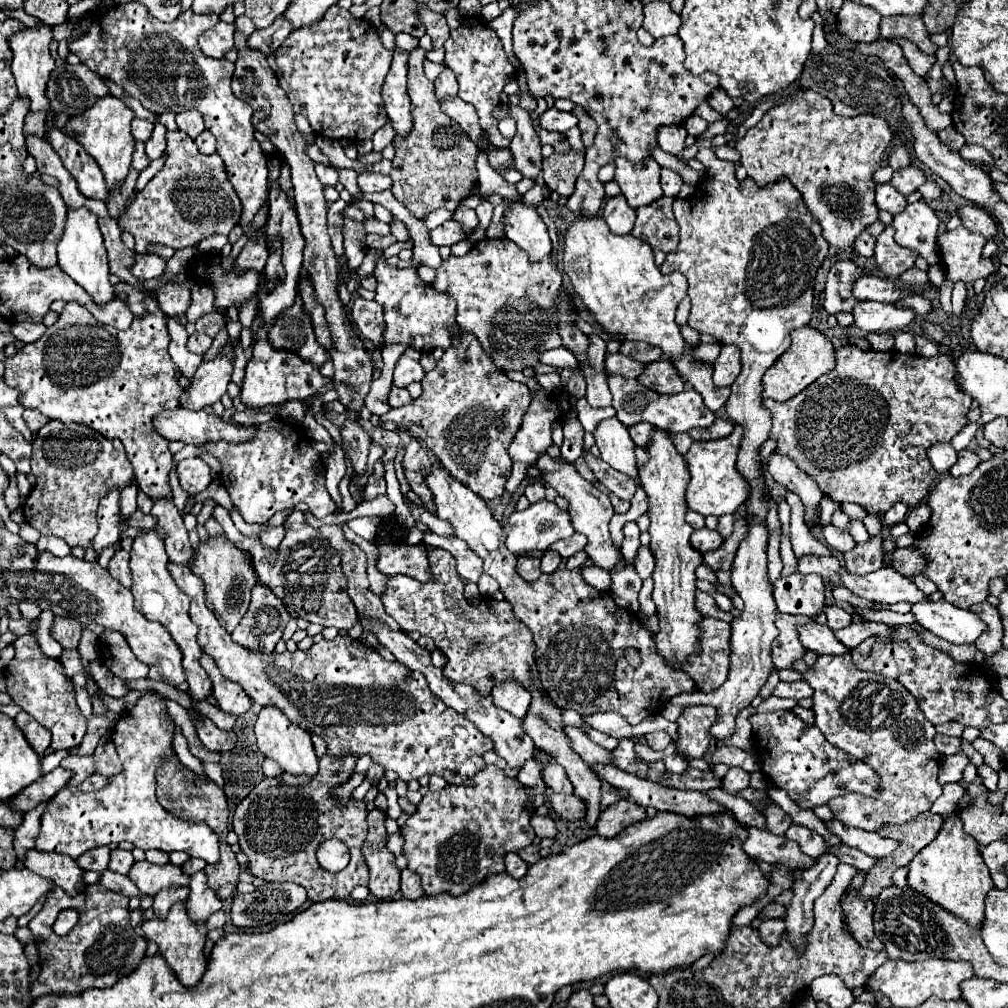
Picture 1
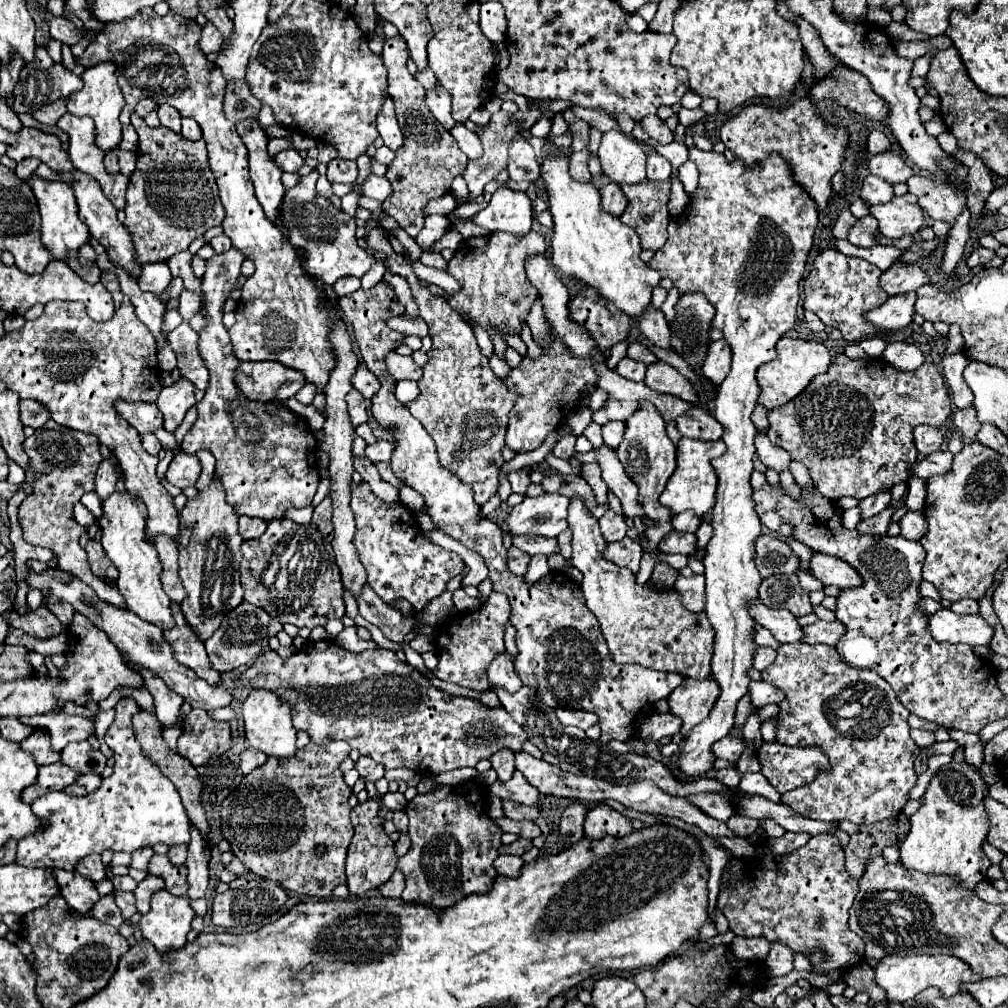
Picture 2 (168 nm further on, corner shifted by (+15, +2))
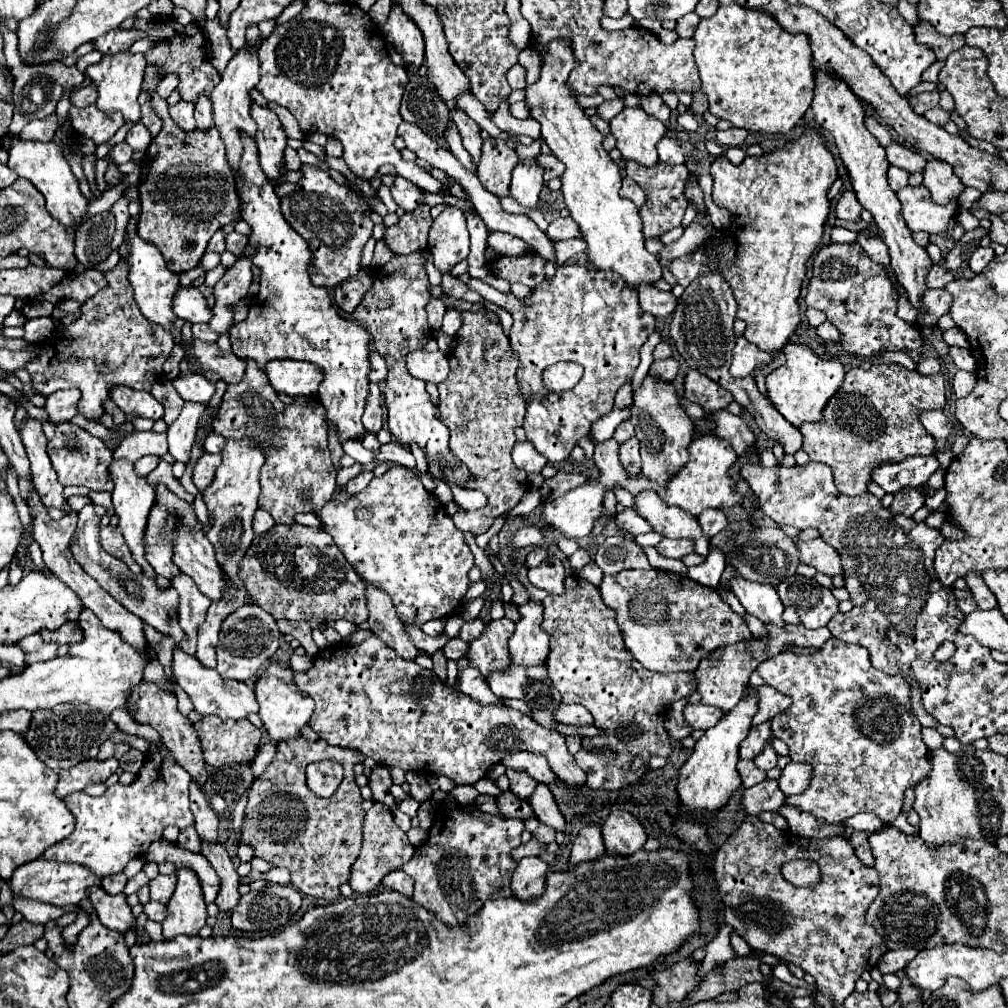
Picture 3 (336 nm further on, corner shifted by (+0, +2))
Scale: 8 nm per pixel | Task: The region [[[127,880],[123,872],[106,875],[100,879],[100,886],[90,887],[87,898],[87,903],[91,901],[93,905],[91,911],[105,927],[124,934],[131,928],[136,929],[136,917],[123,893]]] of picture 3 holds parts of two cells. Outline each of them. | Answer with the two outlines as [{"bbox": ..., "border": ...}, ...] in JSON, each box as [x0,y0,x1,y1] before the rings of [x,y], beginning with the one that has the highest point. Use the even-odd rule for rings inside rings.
[{"bbox":[100,872,127,894],"border":[[[123,872],[106,875],[100,879],[100,887],[103,887],[103,890],[109,892],[109,894],[119,894],[123,892],[127,880],[127,876]]]},{"bbox":[87,885,136,934],"border":[[[94,885],[88,890],[87,903],[90,901],[91,905],[93,905],[93,909],[90,907],[91,911],[97,915],[99,921],[108,929],[124,934],[131,928],[136,929],[136,917],[132,914],[132,907],[127,904],[125,893],[109,894],[109,892],[103,890],[103,887]]]}]

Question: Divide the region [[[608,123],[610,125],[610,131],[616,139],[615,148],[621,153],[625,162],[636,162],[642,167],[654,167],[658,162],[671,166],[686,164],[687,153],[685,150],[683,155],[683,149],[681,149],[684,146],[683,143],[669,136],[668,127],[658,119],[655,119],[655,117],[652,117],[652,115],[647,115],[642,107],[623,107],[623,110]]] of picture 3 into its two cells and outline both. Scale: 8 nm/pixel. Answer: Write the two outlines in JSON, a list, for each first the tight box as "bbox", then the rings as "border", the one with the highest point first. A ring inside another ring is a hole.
[{"bbox":[608,106,669,167],"border":[[[640,106],[623,107],[623,110],[608,123],[616,139],[615,148],[621,153],[625,162],[636,162],[642,167],[654,167],[658,164],[658,143],[669,135],[668,127],[664,123],[652,115],[647,115]]]},{"bbox":[658,135,687,166],"border":[[[667,135],[658,143],[658,162],[666,163],[671,166],[679,166],[686,164],[687,153],[686,150],[683,155],[683,143],[674,140],[673,137]]]}]

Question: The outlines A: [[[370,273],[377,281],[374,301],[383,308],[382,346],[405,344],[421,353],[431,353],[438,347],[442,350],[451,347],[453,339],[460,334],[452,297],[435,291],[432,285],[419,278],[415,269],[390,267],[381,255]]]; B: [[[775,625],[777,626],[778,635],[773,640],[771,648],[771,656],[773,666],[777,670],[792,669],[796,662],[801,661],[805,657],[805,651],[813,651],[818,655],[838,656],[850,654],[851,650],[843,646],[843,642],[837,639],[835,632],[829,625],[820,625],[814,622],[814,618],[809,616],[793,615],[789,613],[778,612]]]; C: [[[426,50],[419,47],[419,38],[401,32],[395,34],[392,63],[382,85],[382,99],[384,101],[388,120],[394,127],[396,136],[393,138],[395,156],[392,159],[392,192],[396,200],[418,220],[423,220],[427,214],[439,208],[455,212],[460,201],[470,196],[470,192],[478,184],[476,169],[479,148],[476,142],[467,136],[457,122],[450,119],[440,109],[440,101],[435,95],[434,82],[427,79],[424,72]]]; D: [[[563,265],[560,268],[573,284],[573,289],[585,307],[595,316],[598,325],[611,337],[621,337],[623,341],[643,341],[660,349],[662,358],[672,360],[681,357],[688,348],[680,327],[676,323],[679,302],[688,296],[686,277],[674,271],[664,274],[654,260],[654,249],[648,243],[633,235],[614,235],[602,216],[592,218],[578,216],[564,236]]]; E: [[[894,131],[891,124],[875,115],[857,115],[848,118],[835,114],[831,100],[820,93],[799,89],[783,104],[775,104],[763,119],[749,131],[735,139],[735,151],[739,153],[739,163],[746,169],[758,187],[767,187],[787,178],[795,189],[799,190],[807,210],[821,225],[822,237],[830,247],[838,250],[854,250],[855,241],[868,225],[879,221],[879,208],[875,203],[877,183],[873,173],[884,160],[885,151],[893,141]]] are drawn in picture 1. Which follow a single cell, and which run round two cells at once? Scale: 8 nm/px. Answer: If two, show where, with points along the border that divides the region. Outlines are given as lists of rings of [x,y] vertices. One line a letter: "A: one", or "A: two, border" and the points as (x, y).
A: one
B: two, border (813, 622), (801, 625), (797, 630), (799, 640), (807, 649)
C: two, border (418, 47), (407, 59), (406, 91), (411, 106), (411, 128), (405, 135), (396, 136)
D: one
E: one

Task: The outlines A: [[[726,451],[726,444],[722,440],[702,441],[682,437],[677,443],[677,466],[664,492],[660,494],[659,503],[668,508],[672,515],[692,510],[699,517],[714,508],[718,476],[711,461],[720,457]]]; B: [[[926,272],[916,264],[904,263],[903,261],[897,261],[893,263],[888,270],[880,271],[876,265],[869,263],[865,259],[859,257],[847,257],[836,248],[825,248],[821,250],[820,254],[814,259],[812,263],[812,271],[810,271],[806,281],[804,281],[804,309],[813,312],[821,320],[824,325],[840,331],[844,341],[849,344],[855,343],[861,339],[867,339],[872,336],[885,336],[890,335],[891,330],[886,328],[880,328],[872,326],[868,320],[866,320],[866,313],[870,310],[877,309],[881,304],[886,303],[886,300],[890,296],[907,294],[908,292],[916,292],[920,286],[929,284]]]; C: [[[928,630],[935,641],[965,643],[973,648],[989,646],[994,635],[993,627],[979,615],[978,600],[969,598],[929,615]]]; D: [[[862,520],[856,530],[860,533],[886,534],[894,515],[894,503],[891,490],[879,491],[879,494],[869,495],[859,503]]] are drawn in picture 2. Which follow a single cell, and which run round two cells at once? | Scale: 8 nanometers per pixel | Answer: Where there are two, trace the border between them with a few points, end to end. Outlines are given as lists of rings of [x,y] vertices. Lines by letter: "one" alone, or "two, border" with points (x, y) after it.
A: one
B: two, border (882, 272), (878, 279), (879, 286), (891, 295)
C: two, border (949, 609), (958, 613), (978, 614)
D: two, border (891, 502), (877, 514), (862, 520)

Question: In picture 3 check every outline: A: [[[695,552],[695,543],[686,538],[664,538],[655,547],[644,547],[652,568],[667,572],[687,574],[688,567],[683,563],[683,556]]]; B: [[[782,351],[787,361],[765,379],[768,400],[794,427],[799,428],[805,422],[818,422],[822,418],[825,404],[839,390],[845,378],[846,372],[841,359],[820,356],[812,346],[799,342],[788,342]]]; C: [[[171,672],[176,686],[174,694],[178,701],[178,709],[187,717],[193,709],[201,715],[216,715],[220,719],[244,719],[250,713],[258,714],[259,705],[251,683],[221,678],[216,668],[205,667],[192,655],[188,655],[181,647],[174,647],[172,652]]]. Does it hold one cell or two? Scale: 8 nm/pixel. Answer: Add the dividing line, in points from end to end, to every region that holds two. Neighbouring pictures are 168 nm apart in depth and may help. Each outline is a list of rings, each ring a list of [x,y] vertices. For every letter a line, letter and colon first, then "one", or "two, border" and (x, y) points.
A: two, border (656, 547), (664, 556), (681, 560)
B: one
C: two, border (176, 686), (184, 692), (194, 708)

